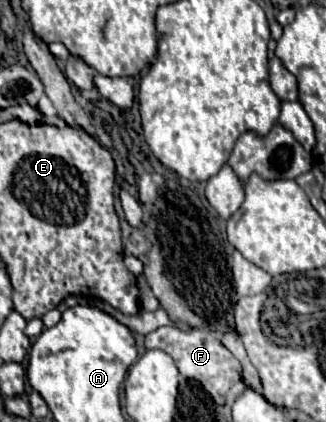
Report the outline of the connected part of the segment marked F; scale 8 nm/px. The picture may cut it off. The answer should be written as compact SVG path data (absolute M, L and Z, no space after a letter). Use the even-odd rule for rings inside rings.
M165 325L159 327L145 337L145 347L147 349L161 349L169 353L175 363L179 373L185 379L195 379L203 385L203 389L213 397L217 405L225 405L225 397L231 389L233 383L241 381L241 363L231 355L231 351L211 333L205 333L201 329L179 329L175 325Z

